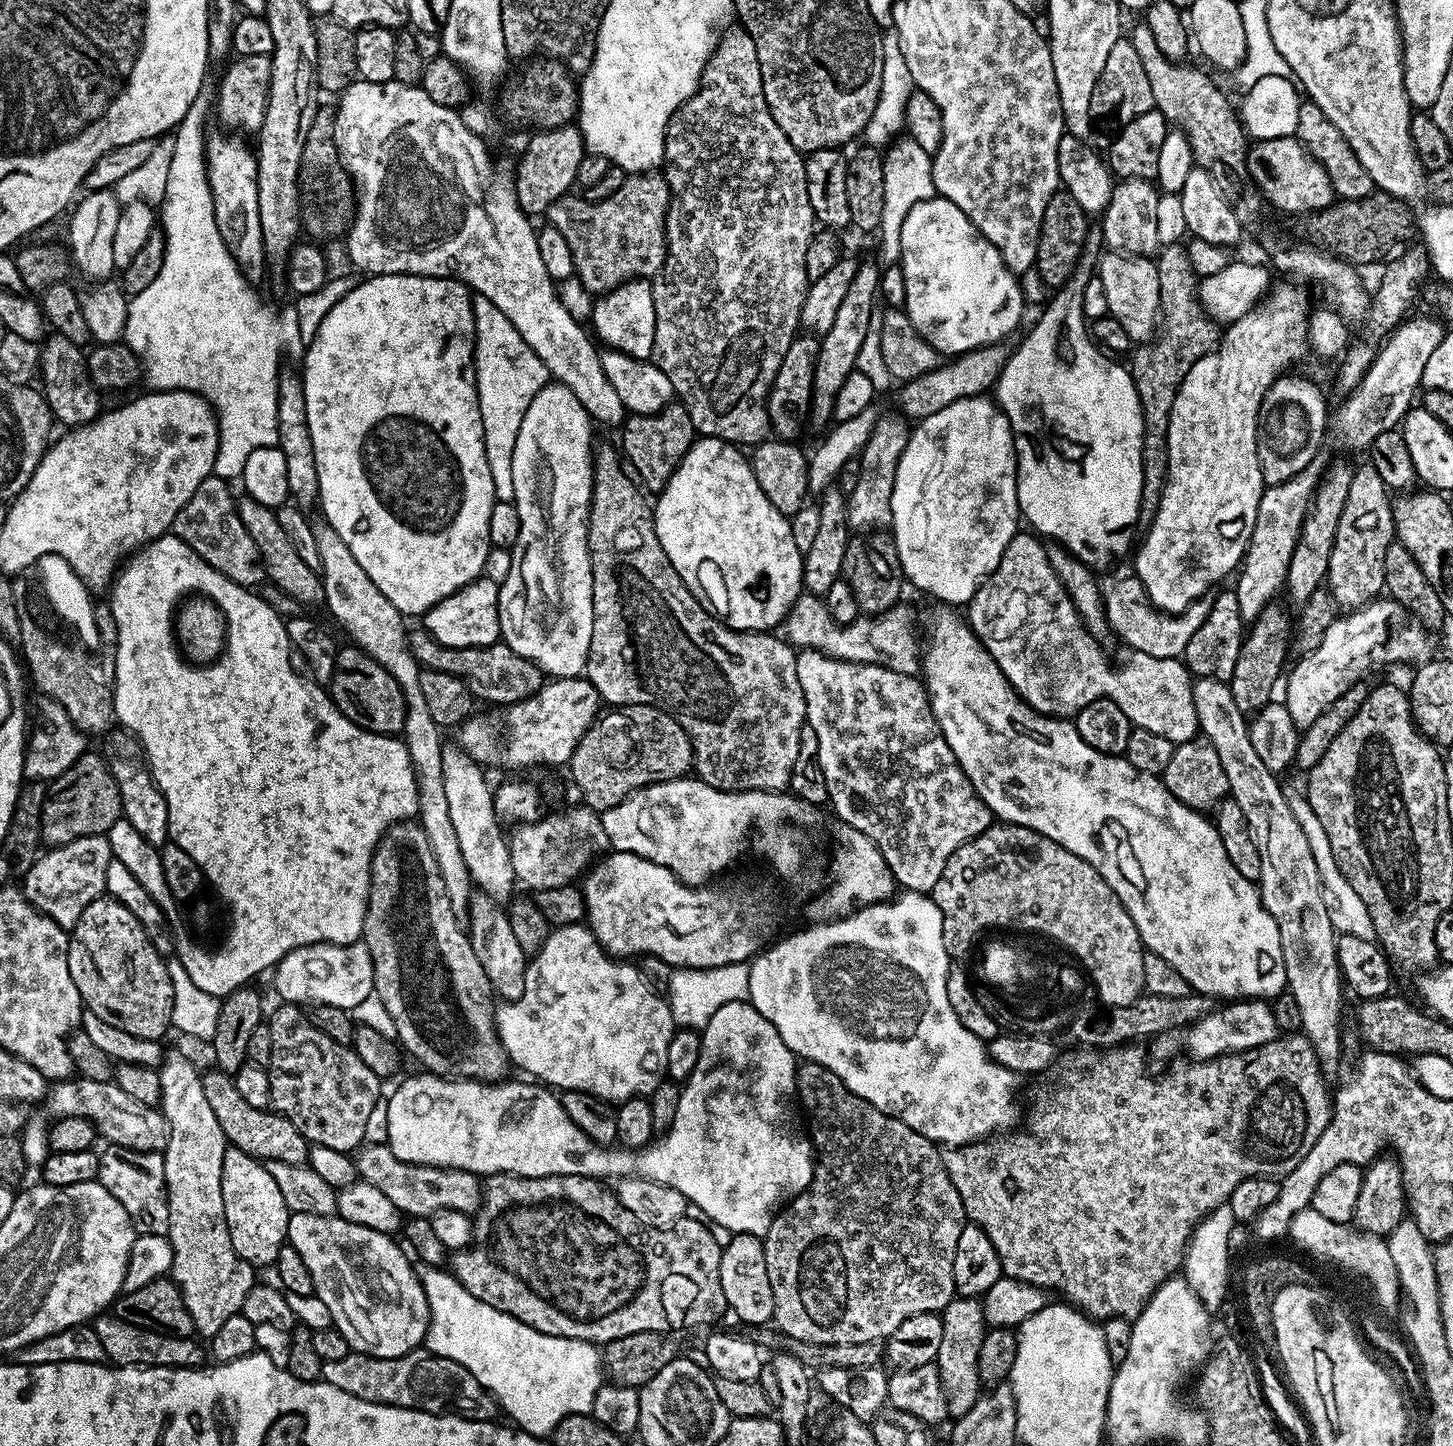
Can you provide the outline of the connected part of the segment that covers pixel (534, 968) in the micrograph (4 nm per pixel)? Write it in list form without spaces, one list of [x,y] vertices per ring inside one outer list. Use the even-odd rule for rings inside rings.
[[[583,923],[566,924],[560,927],[553,927],[536,956],[528,960],[526,970],[526,986],[522,990],[522,998],[509,1000],[501,1003],[495,1009],[496,1029],[500,1035],[502,1046],[506,1050],[509,1061],[529,1072],[529,1077],[543,1082],[556,1090],[582,1090],[586,1094],[594,1094],[598,1098],[609,1102],[629,1100],[635,1096],[651,1097],[654,1091],[663,1080],[666,1079],[668,1067],[666,1066],[666,1046],[670,1046],[670,1038],[674,1031],[672,1012],[668,1009],[667,999],[655,992],[644,980],[643,974],[635,963],[625,962],[623,959],[610,956],[605,952],[604,947],[598,942],[598,938],[592,933],[592,929]]]

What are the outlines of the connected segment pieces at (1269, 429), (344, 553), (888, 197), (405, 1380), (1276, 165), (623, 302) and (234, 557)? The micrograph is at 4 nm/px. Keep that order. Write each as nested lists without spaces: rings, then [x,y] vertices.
[[[1292,375],[1281,376],[1268,387],[1260,403],[1260,415],[1256,417],[1256,453],[1265,485],[1286,482],[1286,478],[1298,474],[1311,460],[1317,459],[1319,452],[1316,451],[1320,448],[1324,428],[1326,432],[1326,427],[1330,422],[1330,408],[1328,412],[1328,404],[1324,401],[1323,394],[1320,393],[1321,385],[1303,375]]]
[[[323,518],[312,520],[314,542],[318,542],[318,558],[322,558],[320,578],[324,582],[324,604],[328,612],[344,627],[345,632],[352,640],[351,643],[361,648],[367,656],[374,658],[398,682],[404,700],[408,703],[406,722],[402,739],[408,747],[412,769],[416,771],[416,785],[420,795],[420,810],[418,823],[424,833],[430,838],[430,848],[434,850],[434,858],[438,862],[438,870],[442,874],[442,882],[446,882],[446,894],[450,898],[452,908],[458,914],[468,911],[468,905],[474,895],[474,883],[468,873],[466,861],[462,858],[458,836],[454,832],[453,823],[450,822],[449,807],[446,804],[445,787],[442,782],[442,750],[446,743],[442,738],[442,730],[438,722],[434,722],[429,708],[426,707],[426,698],[422,695],[422,682],[420,664],[414,658],[411,648],[408,647],[409,629],[404,629],[405,617],[370,582],[370,574],[358,566],[358,558],[350,554],[350,546],[338,538],[336,531],[328,525]]]
[[[907,136],[895,139],[883,155],[883,181],[885,183],[885,201],[882,202],[882,222],[878,229],[880,246],[876,260],[881,267],[888,267],[899,261],[901,256],[902,224],[911,207],[918,202],[930,200],[937,193],[933,182],[931,153],[922,149],[918,142]]]
[[[424,1350],[407,1352],[393,1360],[377,1360],[375,1356],[349,1354],[346,1358],[323,1361],[323,1383],[338,1386],[346,1394],[354,1394],[374,1404],[393,1404],[395,1408],[419,1408],[439,1413],[451,1410],[467,1420],[491,1420],[498,1416],[498,1405],[492,1394],[458,1362],[434,1356]]]
[[[1295,136],[1257,140],[1248,150],[1248,179],[1280,212],[1320,212],[1334,203],[1332,183],[1322,166]]]
[[[644,278],[627,280],[625,284],[618,285],[614,290],[603,293],[593,303],[590,328],[601,345],[604,343],[609,349],[625,352],[627,356],[633,356],[636,360],[647,361],[652,354],[656,329],[651,283]]]
[[[215,474],[207,476],[199,484],[198,490],[190,494],[190,502],[178,510],[170,532],[175,539],[186,542],[194,554],[214,566],[214,570],[252,590],[255,584],[265,583],[264,560],[258,554],[258,546],[254,546],[254,538],[250,538],[246,526],[242,526],[242,518],[238,518],[236,509],[237,497],[232,497],[228,488],[231,488],[229,481]]]

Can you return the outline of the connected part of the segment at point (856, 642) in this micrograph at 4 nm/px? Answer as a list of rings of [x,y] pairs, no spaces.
[[[801,594],[788,609],[782,632],[788,643],[800,650],[812,648],[824,656],[833,656],[835,660],[882,666],[903,676],[916,676],[918,672],[916,628],[904,606],[886,610],[880,616],[862,614],[854,622],[839,624],[830,618],[830,610],[821,597]]]

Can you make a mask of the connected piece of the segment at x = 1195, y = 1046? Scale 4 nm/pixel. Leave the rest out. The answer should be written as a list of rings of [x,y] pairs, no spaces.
[[[1249,998],[1216,1006],[1208,1016],[1202,1017],[1183,1033],[1189,1057],[1192,1060],[1212,1060],[1215,1056],[1246,1052],[1276,1039],[1276,1016],[1268,1004],[1271,1003],[1264,998]]]

